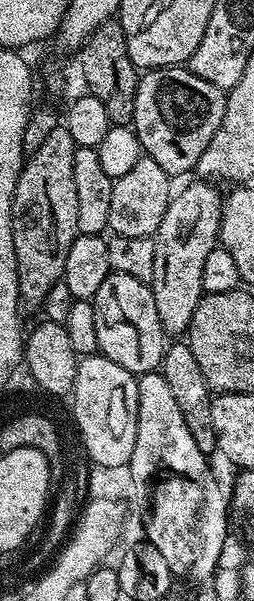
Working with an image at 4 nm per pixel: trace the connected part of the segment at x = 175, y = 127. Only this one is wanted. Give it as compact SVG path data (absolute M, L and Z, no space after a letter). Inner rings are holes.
M186 67L152 69L138 78L132 128L137 131L142 152L156 159L171 175L186 173L197 166L204 147L220 127L226 110L226 93L200 79Z

